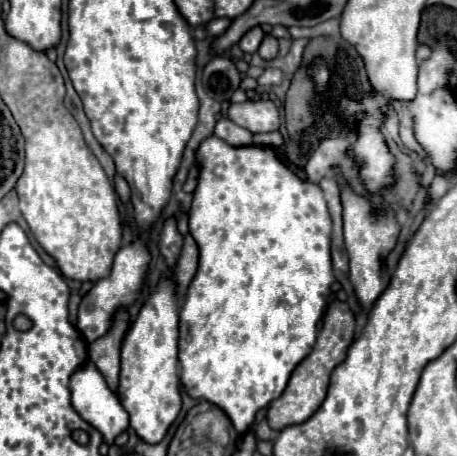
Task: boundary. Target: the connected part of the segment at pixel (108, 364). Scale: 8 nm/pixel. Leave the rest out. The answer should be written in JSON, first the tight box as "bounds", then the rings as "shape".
{"bounds":[89,310,127,392],"shape":[[[121,310],[119,314],[115,314],[111,330],[103,338],[89,344],[89,360],[95,362],[95,366],[101,370],[101,374],[107,380],[107,386],[113,392],[117,390],[119,384],[119,348],[125,330],[127,330],[127,312]]]}

